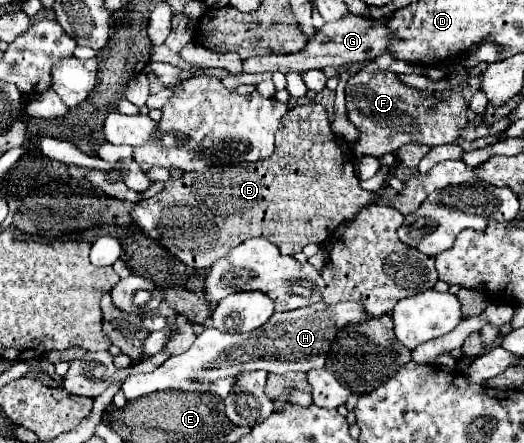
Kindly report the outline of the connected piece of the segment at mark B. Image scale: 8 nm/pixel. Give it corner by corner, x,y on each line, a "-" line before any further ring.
322,104
294,106
280,120
276,132
276,150
270,158
254,164
216,166
202,172
188,172
182,178
170,178
166,188
154,198
138,202
130,216
134,224
150,238
158,240
174,258
190,268
210,268
234,246
248,238
266,238
286,256
294,256
306,244
322,244
326,238
360,208
376,202
376,194
362,190
354,172
352,148
330,130
330,120

